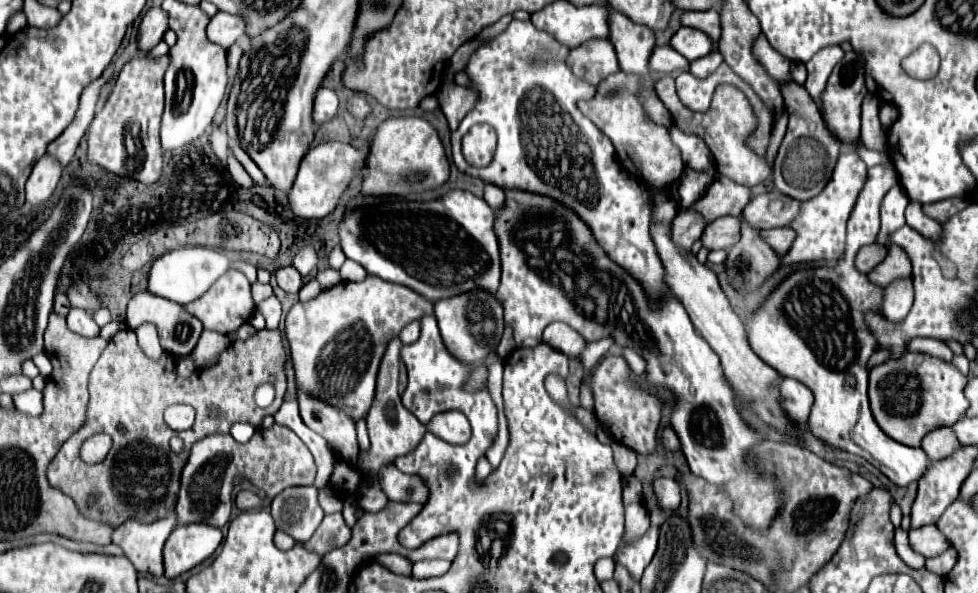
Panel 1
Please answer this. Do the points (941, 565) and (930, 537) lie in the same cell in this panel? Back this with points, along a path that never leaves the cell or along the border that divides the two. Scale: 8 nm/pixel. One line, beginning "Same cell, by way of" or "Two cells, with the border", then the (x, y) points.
Two cells, with the border (926, 559), (931, 559), (935, 556), (943, 555), (951, 547)

